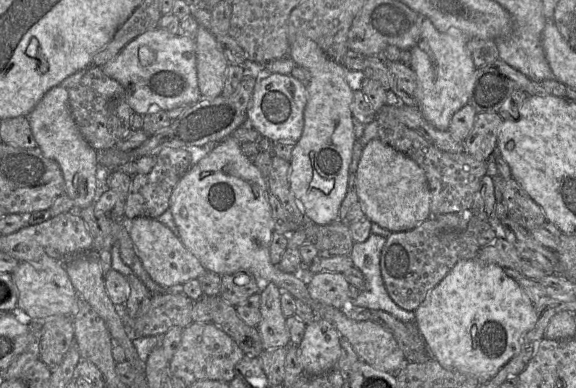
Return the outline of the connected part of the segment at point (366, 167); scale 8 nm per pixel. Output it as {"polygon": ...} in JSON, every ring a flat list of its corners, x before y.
{"polygon":[[379,138,363,147,356,171,356,189,365,216,392,233,411,230,431,216,430,188,424,170]]}

